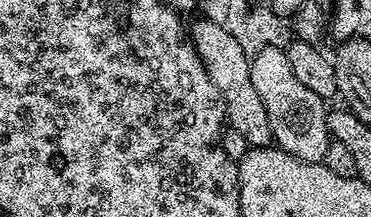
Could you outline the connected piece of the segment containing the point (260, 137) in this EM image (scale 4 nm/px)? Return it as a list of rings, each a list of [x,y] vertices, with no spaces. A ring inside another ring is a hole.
[[[198,20],[188,28],[190,40],[194,43],[196,54],[204,62],[208,76],[216,82],[216,90],[220,90],[222,101],[226,107],[228,127],[237,132],[250,143],[251,148],[268,148],[274,144],[272,122],[268,122],[268,110],[264,110],[264,102],[256,94],[256,86],[252,86],[251,57],[246,56],[243,47],[229,33],[226,25],[217,20]]]

